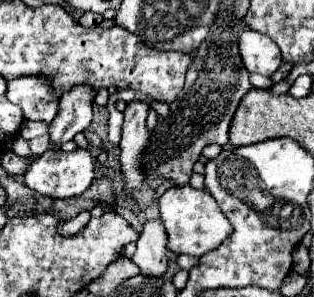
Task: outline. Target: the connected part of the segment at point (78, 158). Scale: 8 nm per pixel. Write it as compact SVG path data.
M47 150L25 172L25 184L31 190L35 190L35 192L39 192L43 196L51 196L51 198L79 196L91 186L93 178L95 178L95 174L93 174L93 158L91 158L91 154L87 150L73 150L73 152Z

